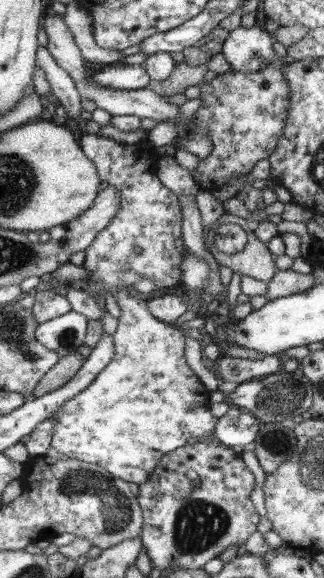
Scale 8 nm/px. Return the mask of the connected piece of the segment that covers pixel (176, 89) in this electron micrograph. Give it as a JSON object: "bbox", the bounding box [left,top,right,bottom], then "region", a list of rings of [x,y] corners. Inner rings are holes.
{"bbox":[148,60,208,97],"region":[[[185,60],[178,64],[165,80],[150,80],[148,89],[162,97],[185,93],[188,87],[198,86],[208,71],[205,65],[192,67]]]}

